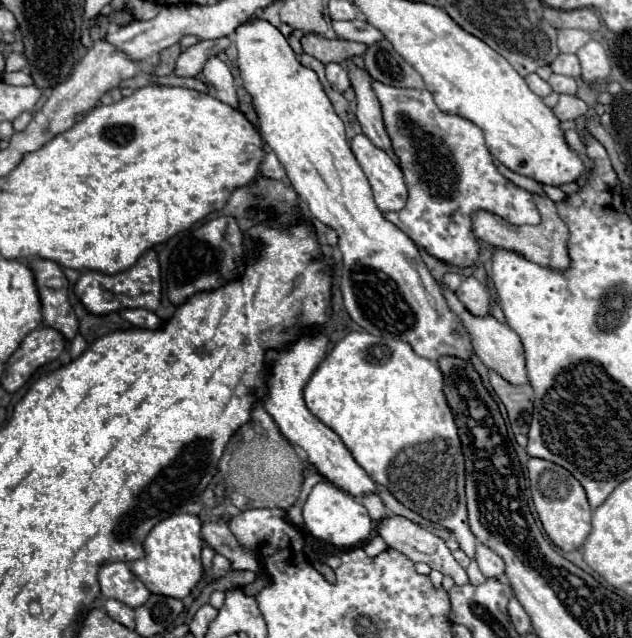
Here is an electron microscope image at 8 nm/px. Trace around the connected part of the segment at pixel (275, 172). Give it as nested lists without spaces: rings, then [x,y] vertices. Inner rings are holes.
[[[269,152],[261,164],[261,174],[265,178],[273,178],[273,180],[283,180],[285,178],[285,170],[281,166],[281,162],[277,160],[275,152]]]

